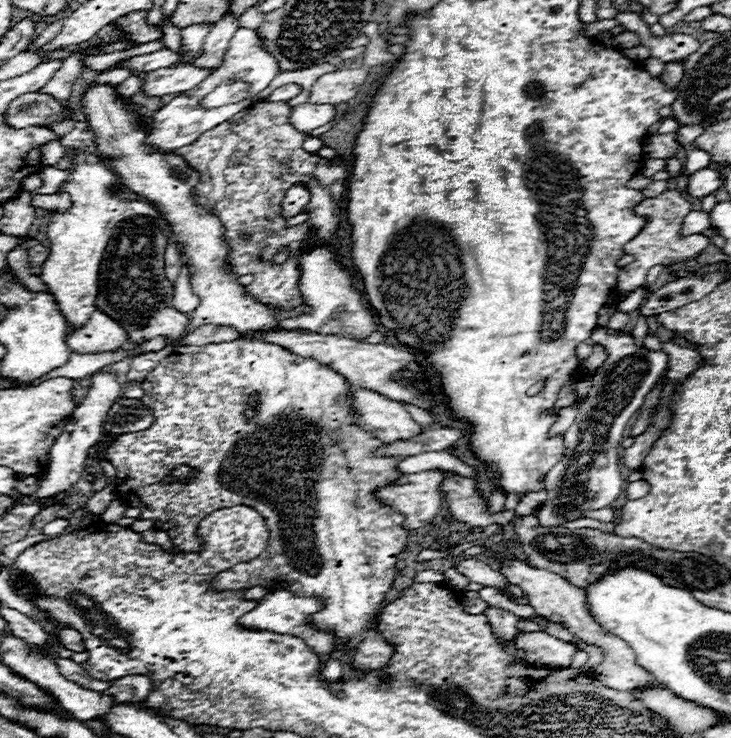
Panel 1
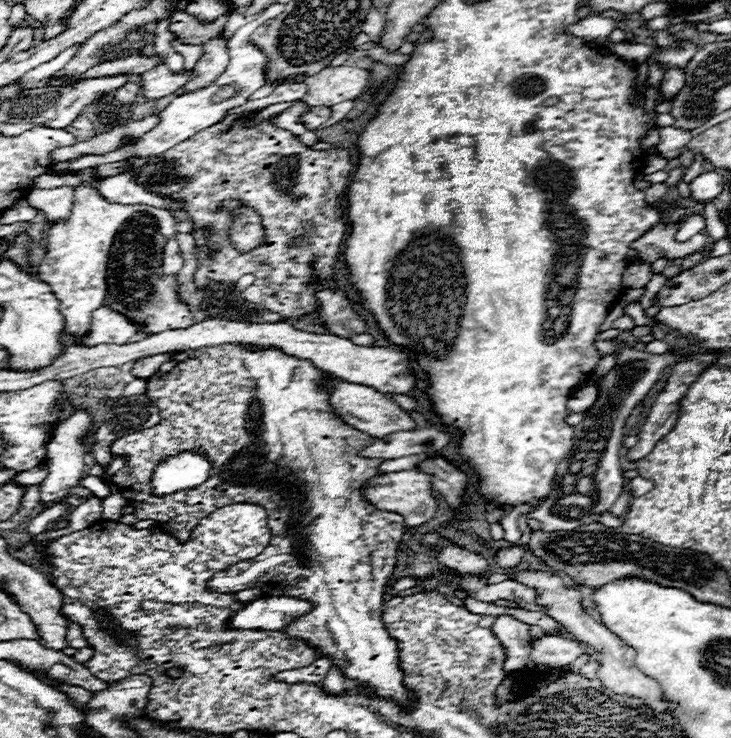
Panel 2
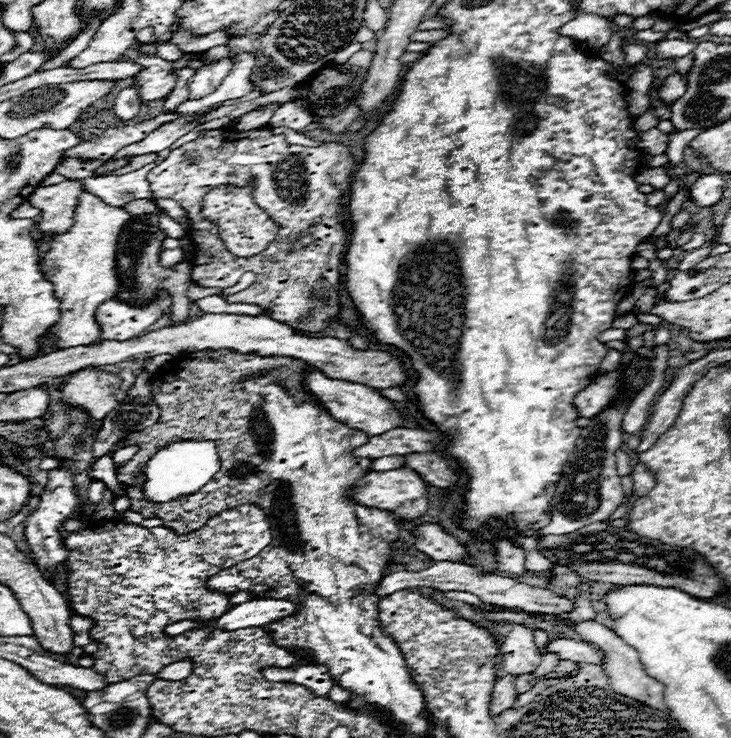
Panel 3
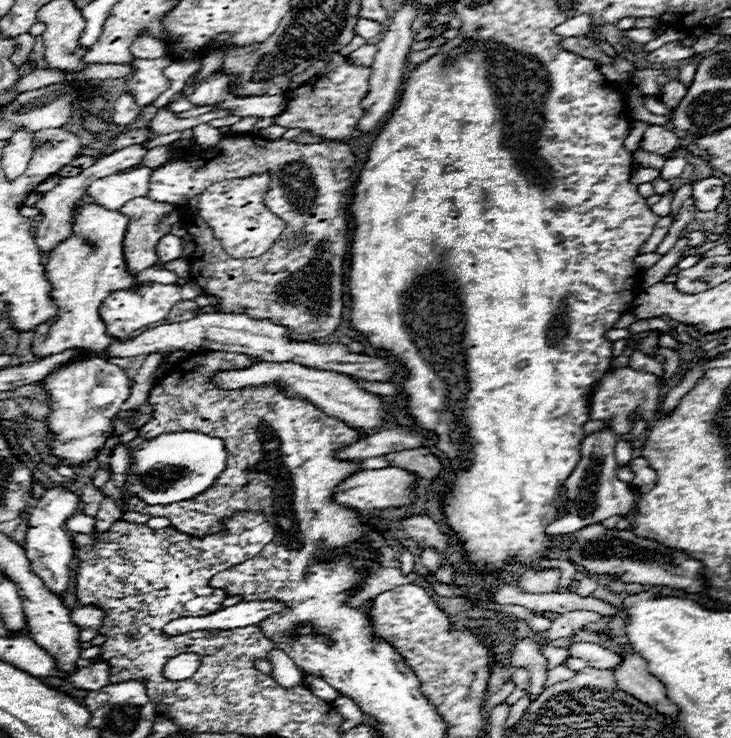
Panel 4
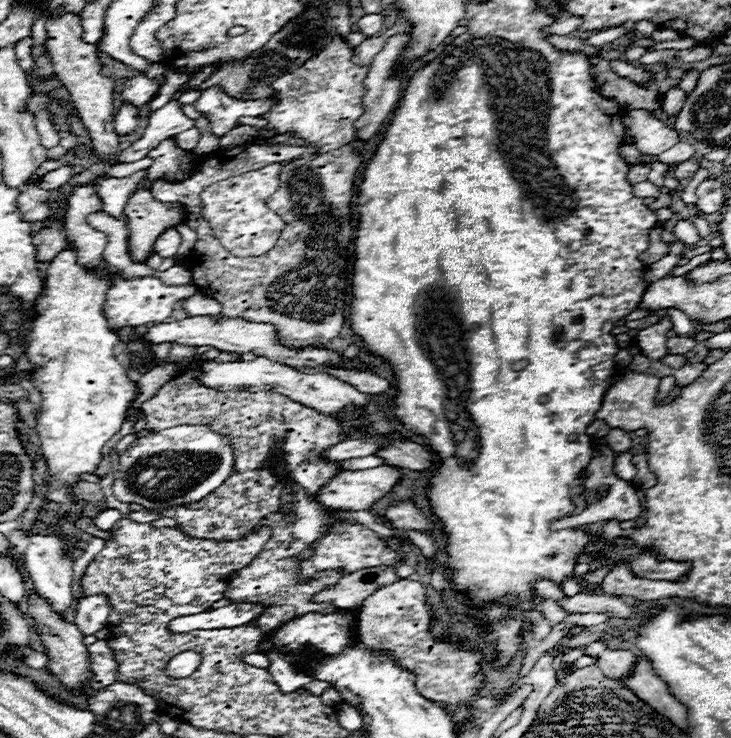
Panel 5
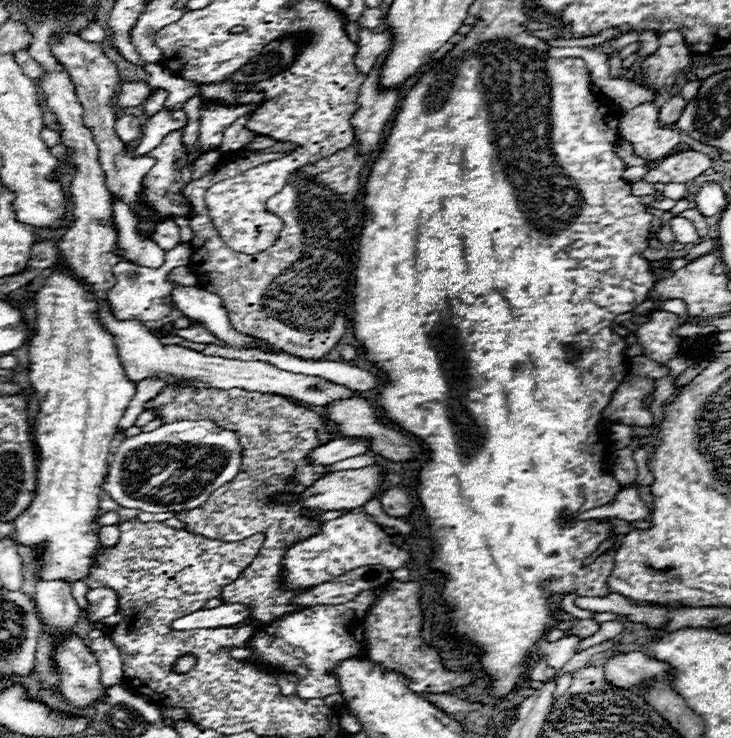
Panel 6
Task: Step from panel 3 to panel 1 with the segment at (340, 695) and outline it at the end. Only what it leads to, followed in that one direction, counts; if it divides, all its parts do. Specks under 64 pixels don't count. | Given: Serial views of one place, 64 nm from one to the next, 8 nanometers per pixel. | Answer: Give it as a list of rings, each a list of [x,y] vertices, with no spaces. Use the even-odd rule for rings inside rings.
[[[276,590],[276,592],[270,592],[266,594],[258,606],[250,612],[246,612],[238,624],[244,626],[244,628],[258,628],[258,630],[270,630],[270,632],[280,632],[280,634],[292,634],[292,636],[298,636],[302,638],[314,652],[322,654],[322,656],[328,656],[328,664],[322,672],[324,676],[324,682],[342,682],[342,680],[348,680],[348,678],[342,678],[342,662],[334,660],[332,658],[332,652],[334,652],[334,640],[332,640],[332,634],[328,632],[316,632],[312,630],[310,626],[306,626],[306,620],[310,614],[318,612],[322,608],[322,602],[318,598],[302,598],[302,596],[292,596],[288,590]]]

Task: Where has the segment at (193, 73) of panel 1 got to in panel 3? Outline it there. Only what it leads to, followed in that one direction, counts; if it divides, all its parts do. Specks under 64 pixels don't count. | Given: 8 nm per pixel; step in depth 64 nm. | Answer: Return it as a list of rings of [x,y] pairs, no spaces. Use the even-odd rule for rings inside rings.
[[[132,48],[126,56],[128,60],[142,66],[142,70],[134,76],[134,88],[138,90],[140,102],[152,102],[164,98],[176,84],[176,76],[170,74],[166,60],[158,56],[138,56]]]

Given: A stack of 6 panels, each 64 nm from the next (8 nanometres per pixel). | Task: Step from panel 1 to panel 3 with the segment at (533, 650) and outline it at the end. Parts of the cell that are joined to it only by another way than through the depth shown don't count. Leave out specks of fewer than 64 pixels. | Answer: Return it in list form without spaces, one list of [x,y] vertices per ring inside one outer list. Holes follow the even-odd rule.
[[[556,638],[548,644],[548,650],[558,652],[562,660],[572,662],[584,662],[584,664],[604,664],[604,652],[594,648],[588,642],[582,640],[568,640],[568,638]]]

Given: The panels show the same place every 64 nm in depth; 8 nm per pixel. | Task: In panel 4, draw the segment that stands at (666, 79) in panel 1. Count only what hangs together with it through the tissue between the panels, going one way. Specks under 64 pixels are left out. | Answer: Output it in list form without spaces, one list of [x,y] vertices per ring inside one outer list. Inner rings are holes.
[[[670,82],[660,92],[660,100],[668,110],[674,110],[678,106],[678,102],[682,102],[684,96],[686,96],[686,86],[680,82]]]

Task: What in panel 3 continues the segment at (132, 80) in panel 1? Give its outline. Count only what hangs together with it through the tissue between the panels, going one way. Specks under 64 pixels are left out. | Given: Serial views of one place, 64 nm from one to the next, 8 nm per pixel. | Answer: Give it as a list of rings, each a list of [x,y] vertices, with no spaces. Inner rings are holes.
[[[124,88],[116,100],[114,100],[114,114],[118,120],[128,122],[132,120],[140,110],[140,100],[138,100],[138,92],[134,88]]]

